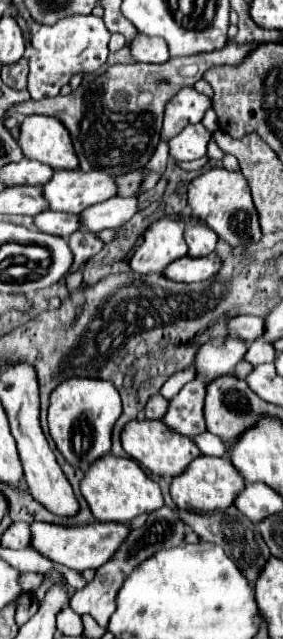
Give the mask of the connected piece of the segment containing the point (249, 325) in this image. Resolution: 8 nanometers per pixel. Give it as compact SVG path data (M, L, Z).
M247 315L235 317L229 321L229 331L239 335L241 339L245 339L247 343L251 343L265 333L265 319L263 317L247 317Z

